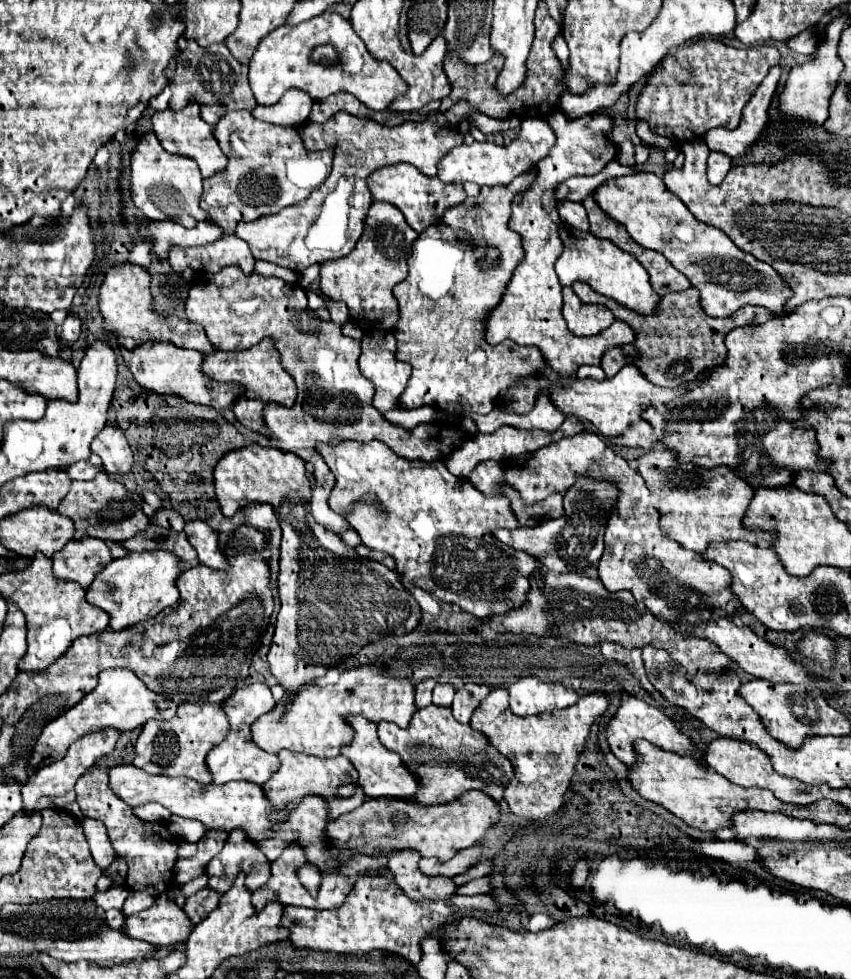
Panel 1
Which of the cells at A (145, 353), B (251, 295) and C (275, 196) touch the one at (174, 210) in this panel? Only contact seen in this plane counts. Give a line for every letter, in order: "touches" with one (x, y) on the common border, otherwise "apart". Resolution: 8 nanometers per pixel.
A: apart
B: apart
C: touches (203, 207)

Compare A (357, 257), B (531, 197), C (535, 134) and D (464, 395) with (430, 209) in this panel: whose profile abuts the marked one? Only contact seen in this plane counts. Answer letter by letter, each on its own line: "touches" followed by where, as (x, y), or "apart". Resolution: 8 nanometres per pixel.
A: touches (401, 212)
B: apart
C: touches (448, 182)
D: touches (456, 204)

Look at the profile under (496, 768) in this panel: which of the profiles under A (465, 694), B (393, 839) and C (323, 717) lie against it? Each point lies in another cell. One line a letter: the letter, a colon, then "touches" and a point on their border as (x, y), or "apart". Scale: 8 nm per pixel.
A: touches (456, 718)
B: touches (458, 798)
C: touches (396, 724)

